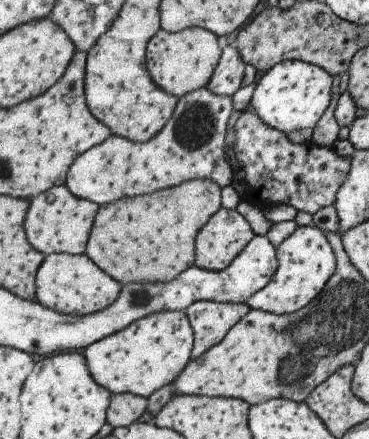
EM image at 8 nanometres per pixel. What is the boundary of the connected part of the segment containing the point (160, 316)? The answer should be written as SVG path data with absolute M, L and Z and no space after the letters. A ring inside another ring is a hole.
M160 311L93 342L84 349L84 358L92 378L112 395L132 393L147 399L186 368L192 349L193 328L186 311Z

